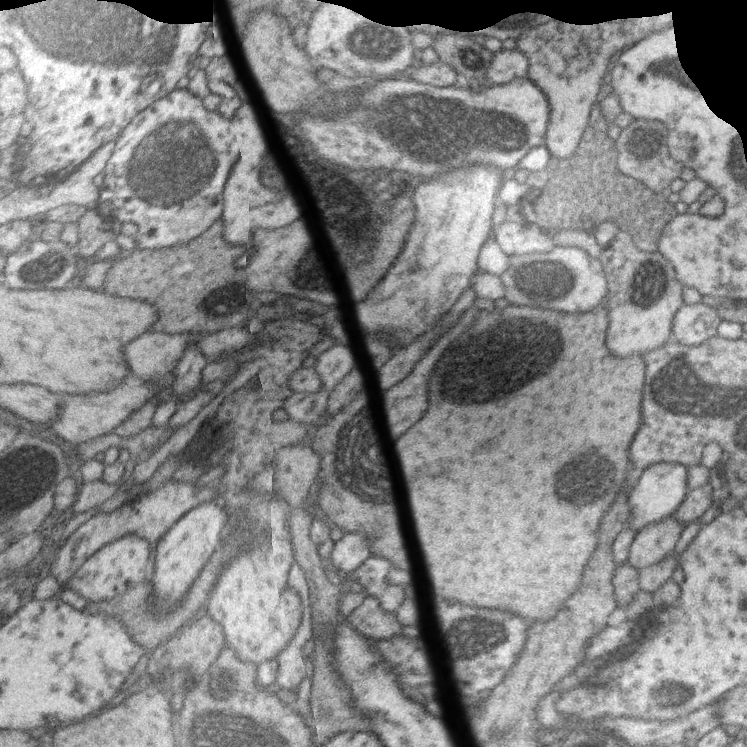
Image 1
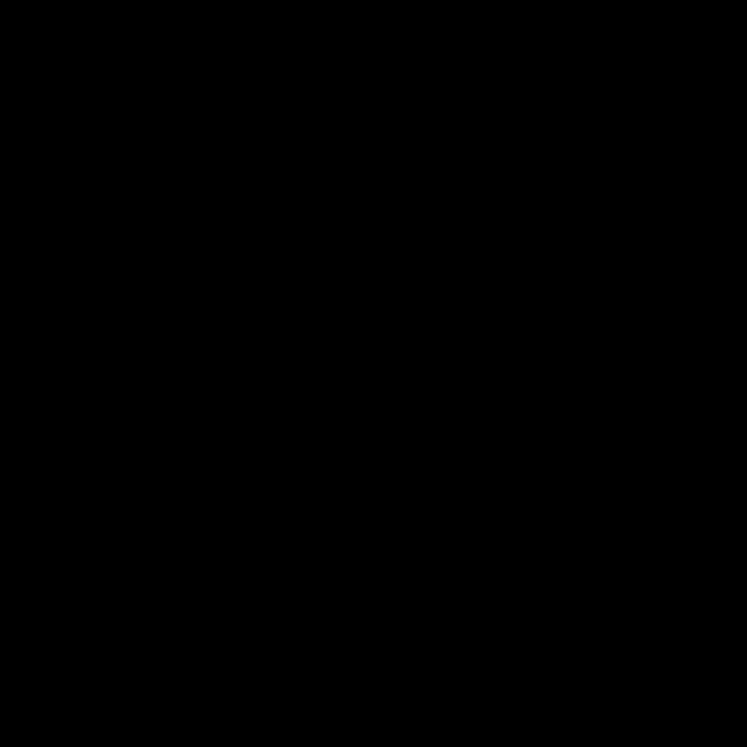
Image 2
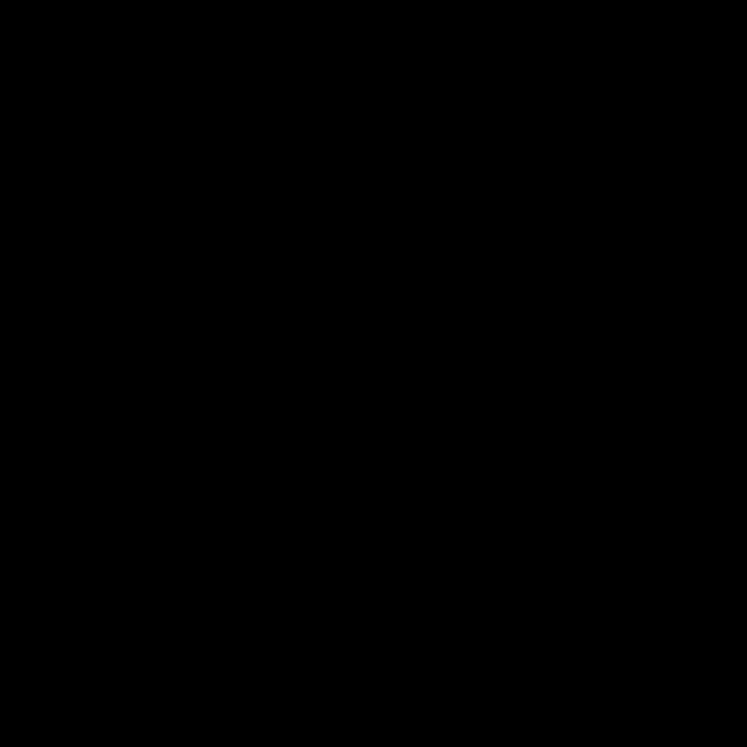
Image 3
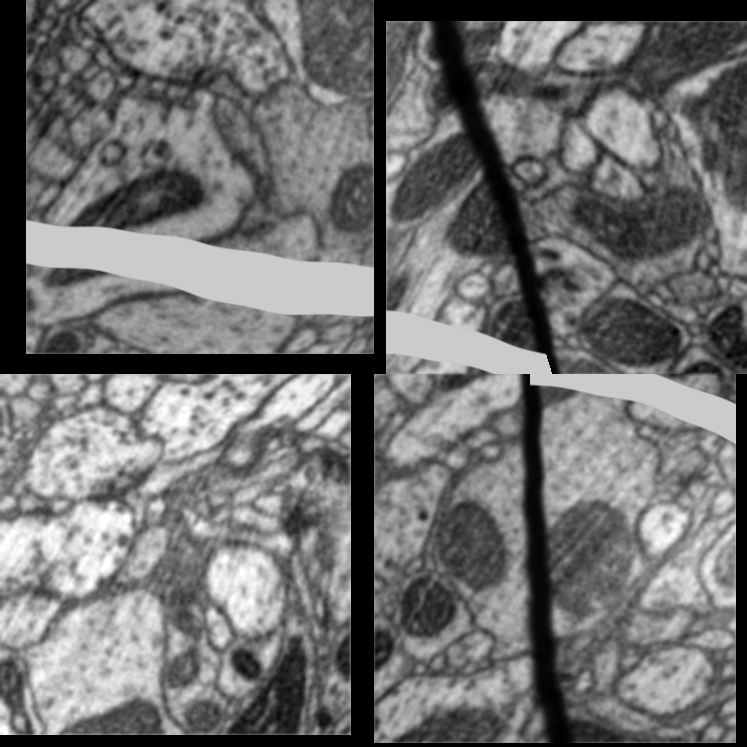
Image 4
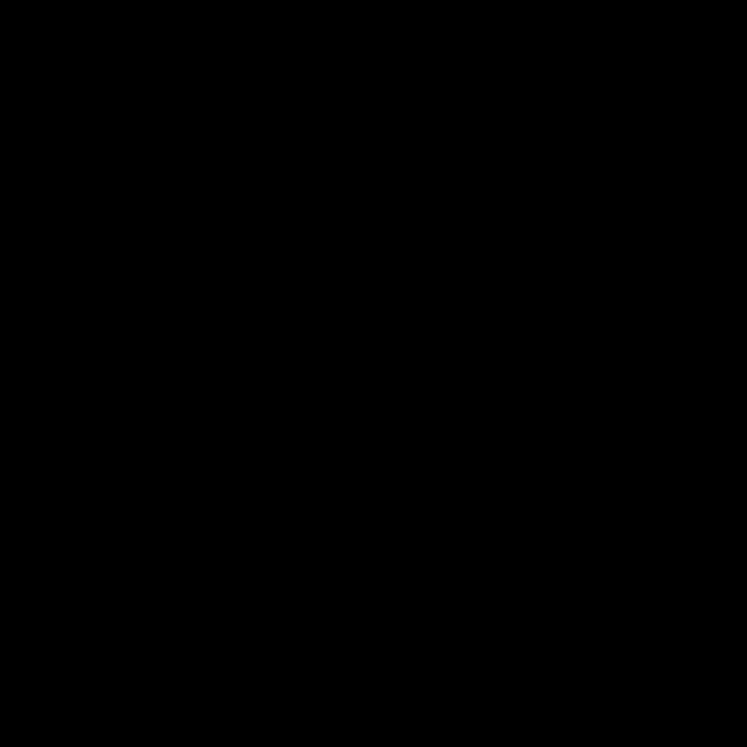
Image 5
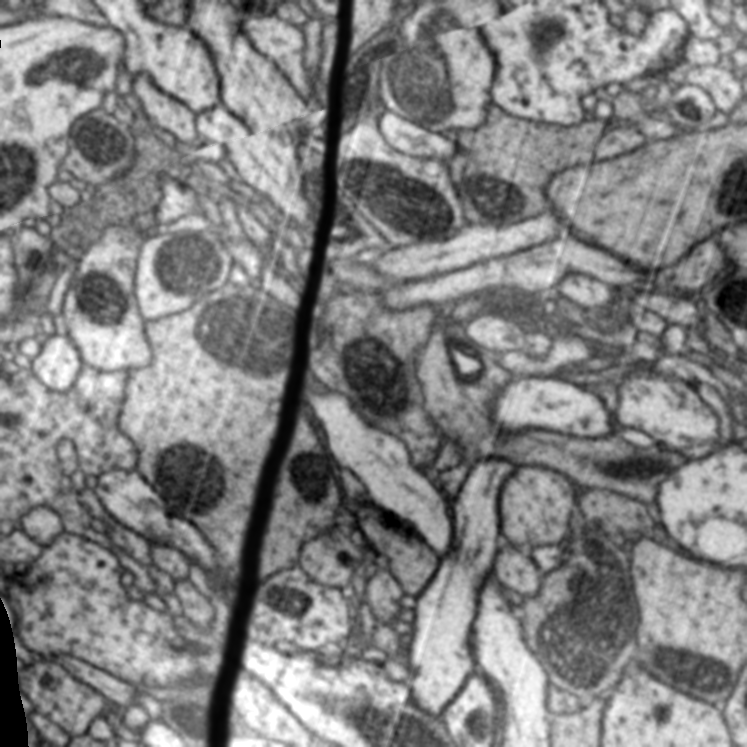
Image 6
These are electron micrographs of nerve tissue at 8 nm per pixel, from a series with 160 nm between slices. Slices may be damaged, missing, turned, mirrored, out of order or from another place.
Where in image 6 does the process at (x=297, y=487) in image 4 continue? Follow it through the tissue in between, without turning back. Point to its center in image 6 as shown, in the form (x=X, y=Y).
(x=411, y=563)

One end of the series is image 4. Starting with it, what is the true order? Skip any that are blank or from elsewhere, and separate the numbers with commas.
4, 6, 1

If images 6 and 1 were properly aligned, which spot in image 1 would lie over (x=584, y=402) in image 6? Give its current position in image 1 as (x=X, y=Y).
(x=195, y=525)

